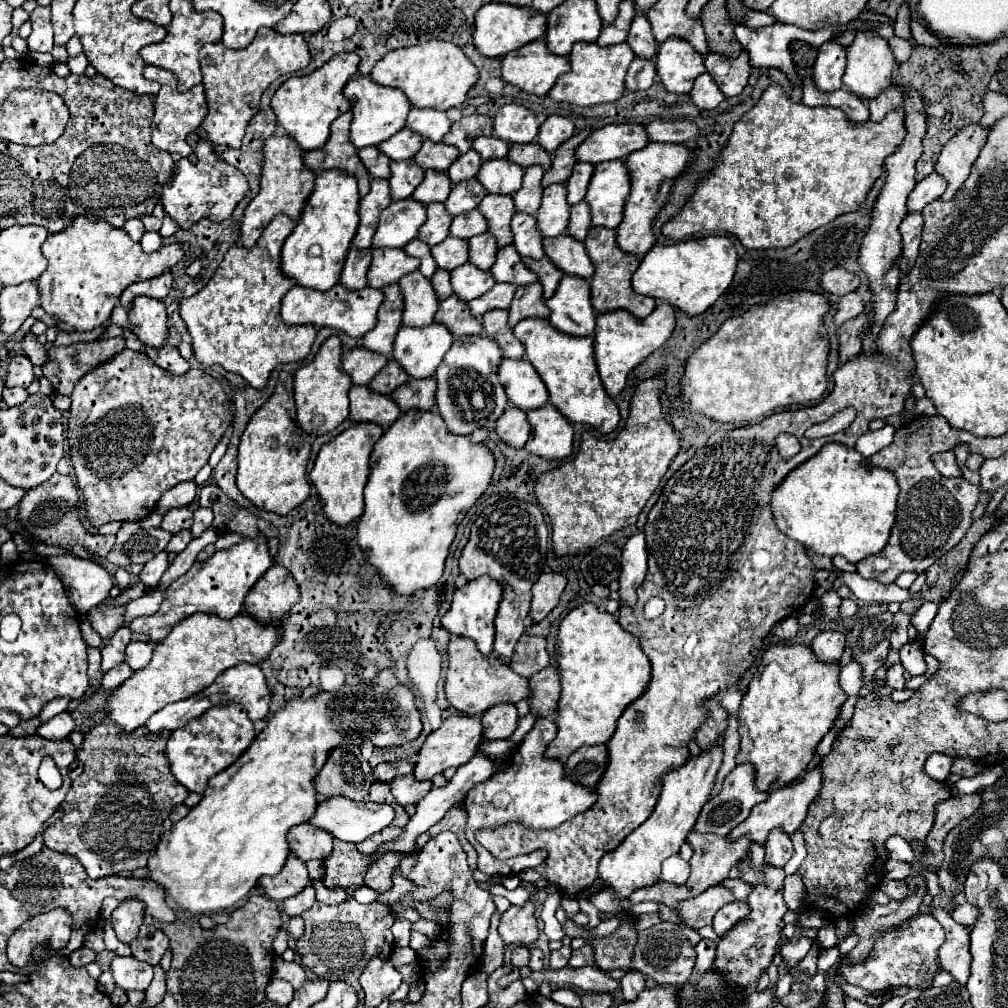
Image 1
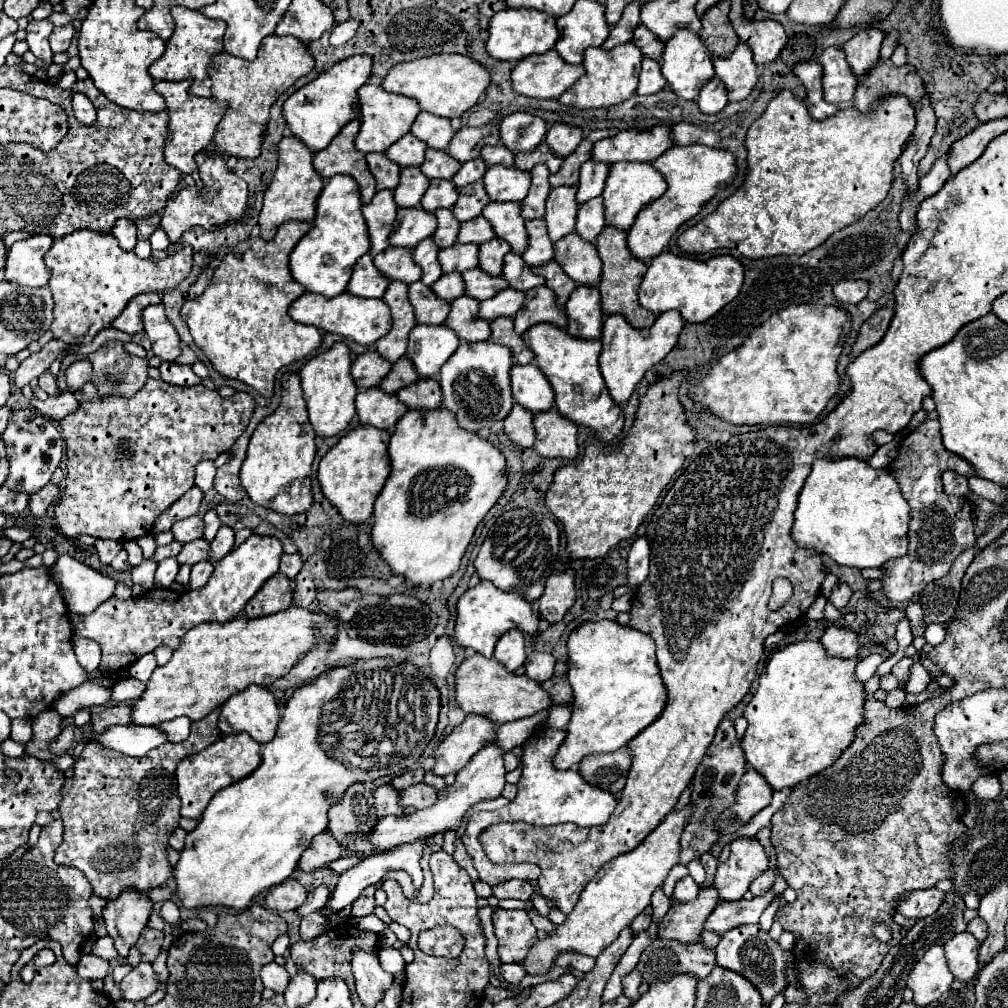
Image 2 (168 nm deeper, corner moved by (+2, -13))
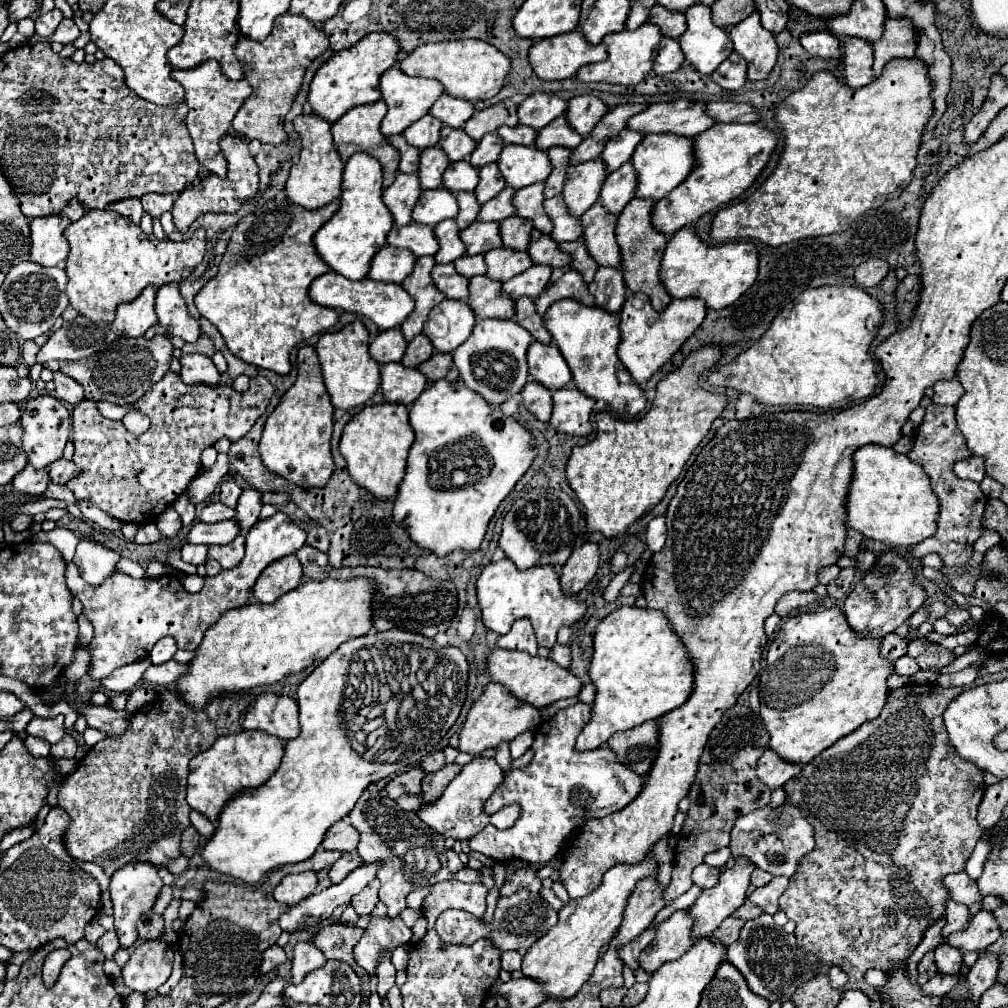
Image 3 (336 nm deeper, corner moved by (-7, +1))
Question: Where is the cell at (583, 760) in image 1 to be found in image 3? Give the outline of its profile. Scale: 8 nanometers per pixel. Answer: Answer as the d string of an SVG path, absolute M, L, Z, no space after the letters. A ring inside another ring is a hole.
M649 720L629 732L617 732L609 738L607 746L617 754L619 762L645 776L657 758L659 746L659 720ZM655 746L655 756L653 756Z

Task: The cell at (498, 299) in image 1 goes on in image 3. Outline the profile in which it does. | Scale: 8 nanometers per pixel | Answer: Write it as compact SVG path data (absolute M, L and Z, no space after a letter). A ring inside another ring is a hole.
M531 266L523 274L507 280L503 284L503 290L513 300L517 300L521 296L537 298L537 294L541 294L541 290L547 286L549 278L551 278L551 266Z

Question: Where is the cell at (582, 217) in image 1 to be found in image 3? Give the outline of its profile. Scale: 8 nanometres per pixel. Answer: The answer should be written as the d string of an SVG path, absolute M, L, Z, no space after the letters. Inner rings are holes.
M625 162L621 168L613 170L613 174L607 176L603 188L601 188L601 204L613 212L621 214L629 200L635 198L633 190L637 190L637 174L633 174L633 166Z

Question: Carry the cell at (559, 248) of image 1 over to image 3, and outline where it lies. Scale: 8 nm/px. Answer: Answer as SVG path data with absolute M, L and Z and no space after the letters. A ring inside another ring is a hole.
M601 202L593 204L583 216L581 216L583 228L585 228L585 240L589 254L595 258L599 266L621 266L621 250L615 240L615 222L617 216L605 210Z

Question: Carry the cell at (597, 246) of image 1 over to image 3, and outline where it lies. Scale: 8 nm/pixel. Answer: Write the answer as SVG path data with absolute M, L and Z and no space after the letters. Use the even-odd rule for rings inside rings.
M633 198L625 210L619 216L617 222L617 242L621 246L621 270L625 276L625 284L631 292L645 292L651 298L651 304L657 312L663 312L667 304L673 300L669 292L661 286L659 280L659 268L661 268L661 258L667 246L667 236L651 224L651 212L653 212L655 202L649 202L649 198Z

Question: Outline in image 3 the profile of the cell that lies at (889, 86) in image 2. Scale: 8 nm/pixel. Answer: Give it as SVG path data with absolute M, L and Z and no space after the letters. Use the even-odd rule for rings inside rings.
M887 18L883 36L873 42L875 50L875 64L873 74L879 76L885 64L893 58L915 58L915 38L913 38L913 24L909 18Z

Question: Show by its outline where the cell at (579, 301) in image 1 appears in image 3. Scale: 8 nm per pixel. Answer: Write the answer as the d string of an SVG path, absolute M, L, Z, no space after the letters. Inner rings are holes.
M599 268L595 280L589 284L589 292L595 296L595 304L607 312L619 312L625 298L627 286L619 268Z

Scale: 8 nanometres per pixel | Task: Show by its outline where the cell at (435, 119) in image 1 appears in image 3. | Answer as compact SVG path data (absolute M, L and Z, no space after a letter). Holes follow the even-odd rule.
M441 94L431 108L431 116L435 116L437 120L441 120L451 128L461 128L473 116L473 112L475 108L471 102L449 96L449 94Z

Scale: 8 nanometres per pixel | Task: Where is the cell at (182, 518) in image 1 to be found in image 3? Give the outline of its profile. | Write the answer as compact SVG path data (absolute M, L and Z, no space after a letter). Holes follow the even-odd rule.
M211 502L201 510L199 520L201 522L221 522L221 520L229 520L233 516L235 516L235 508L229 508L225 504L221 504L221 502L215 502L215 504Z

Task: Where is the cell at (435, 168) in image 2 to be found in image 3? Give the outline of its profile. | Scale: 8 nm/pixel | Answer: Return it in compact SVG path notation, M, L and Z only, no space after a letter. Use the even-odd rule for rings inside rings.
M443 126L439 146L445 150L451 162L457 162L457 160L467 160L475 150L477 142L473 142L473 138L469 138L461 128Z

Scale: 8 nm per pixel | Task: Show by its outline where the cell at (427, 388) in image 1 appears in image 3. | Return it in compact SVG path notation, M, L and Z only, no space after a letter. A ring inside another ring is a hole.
M435 352L427 362L423 362L419 366L419 370L431 380L439 380L439 378L447 378L447 380L457 380L459 374L457 374L457 368L453 366L453 356L451 354L441 354L441 352Z

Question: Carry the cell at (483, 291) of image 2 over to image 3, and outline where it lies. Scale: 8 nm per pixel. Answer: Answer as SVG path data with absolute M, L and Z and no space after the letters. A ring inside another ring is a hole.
M509 248L489 250L485 254L485 262L487 262L487 276L493 280L501 280L501 282L533 266L527 250L521 252L521 250L509 250Z

